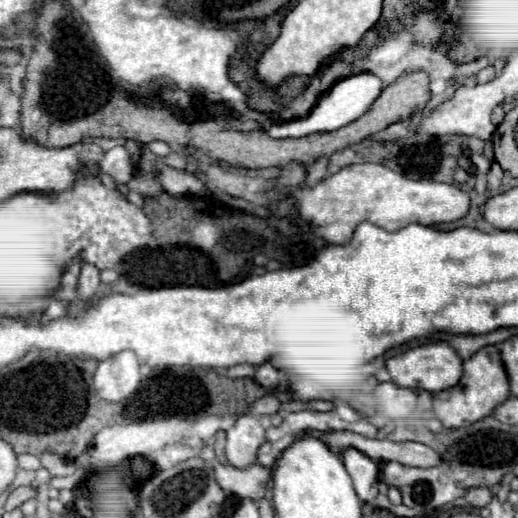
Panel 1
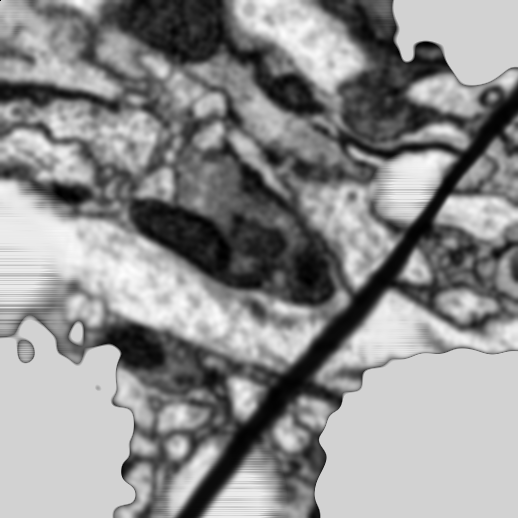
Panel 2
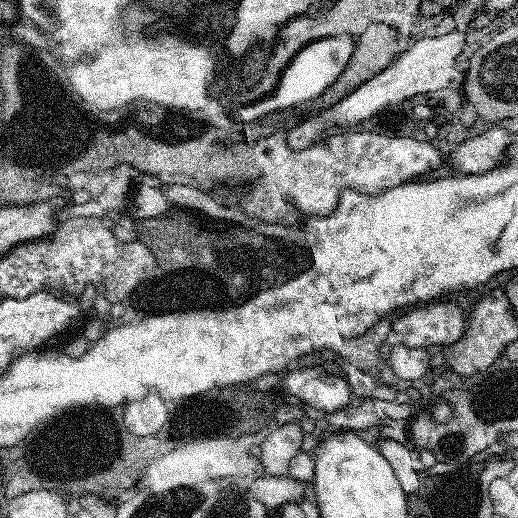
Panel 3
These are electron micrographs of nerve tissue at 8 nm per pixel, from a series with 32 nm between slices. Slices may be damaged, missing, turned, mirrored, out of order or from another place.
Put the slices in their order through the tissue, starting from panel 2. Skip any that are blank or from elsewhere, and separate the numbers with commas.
2, 3, 1

